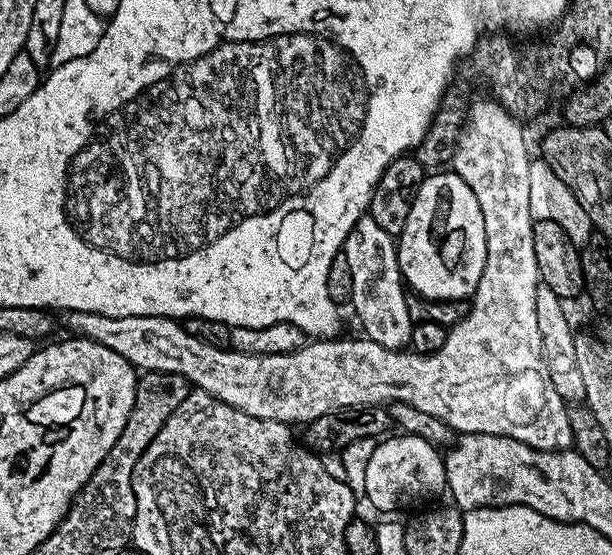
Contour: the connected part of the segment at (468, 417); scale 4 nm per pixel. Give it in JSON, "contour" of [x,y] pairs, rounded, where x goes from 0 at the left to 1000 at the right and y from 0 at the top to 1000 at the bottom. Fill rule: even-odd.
{"contour":[[[776,177],[770,184],[763,216],[750,236],[750,254],[735,301],[748,317],[760,321],[760,335],[773,342],[779,371],[786,371],[796,445],[792,486],[786,486],[786,508],[779,508],[763,569],[734,591],[727,623],[721,623],[721,631],[704,641],[676,631],[631,627],[598,609],[521,609],[497,618],[482,634],[459,638],[387,634],[379,625],[356,627],[317,607],[304,598],[291,575],[278,569],[173,569],[119,559],[101,564],[101,589],[105,584],[116,596],[111,600],[118,607],[178,623],[185,638],[198,638],[198,645],[204,645],[224,667],[302,681],[324,705],[338,706],[400,746],[413,746],[413,753],[500,768],[551,739],[662,724],[668,732],[681,732],[681,739],[694,739],[694,746],[708,746],[708,753],[721,753],[721,760],[750,782],[773,778],[824,786],[892,814],[931,809],[936,802],[936,775],[930,775],[928,730],[915,721],[910,703],[904,703],[904,688],[897,688],[884,631],[884,595],[877,589],[877,523],[884,506],[877,486],[877,458],[871,458],[874,398],[868,395],[864,378],[864,299],[871,281],[861,276],[855,231],[856,225],[814,178]]]}

